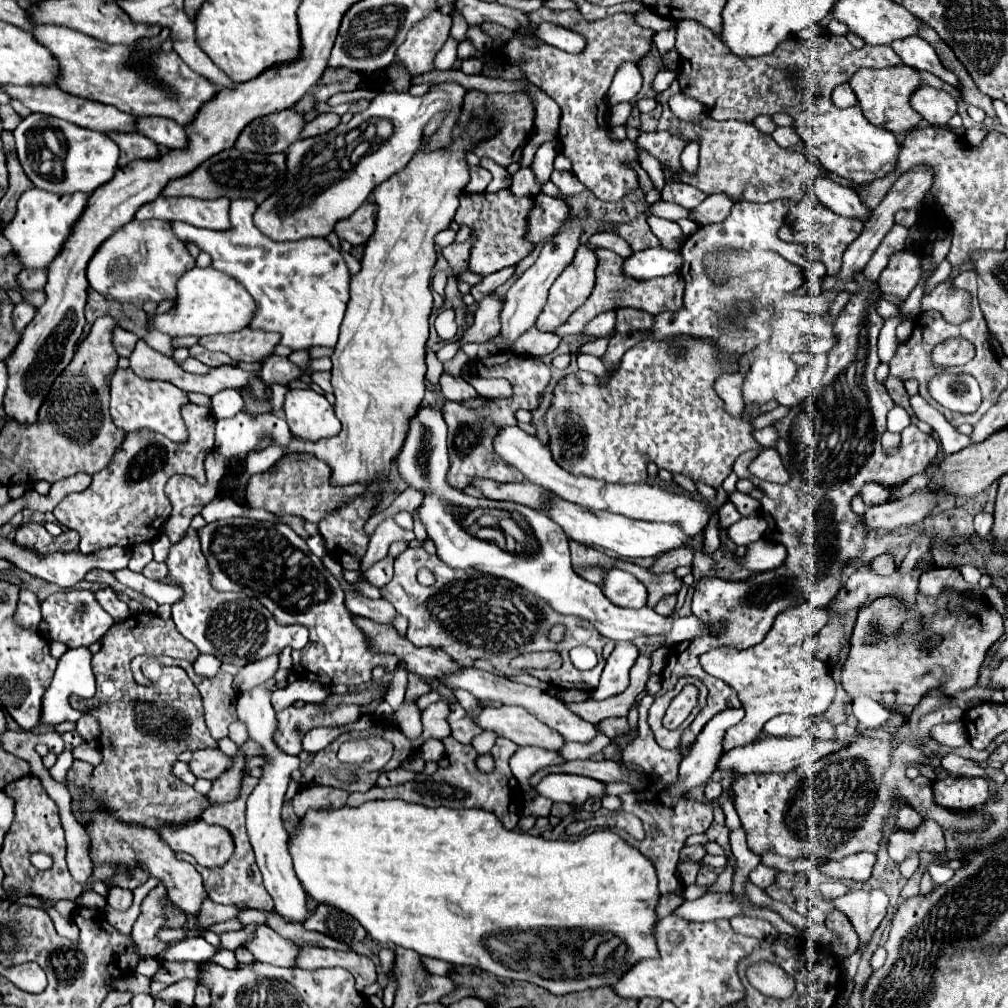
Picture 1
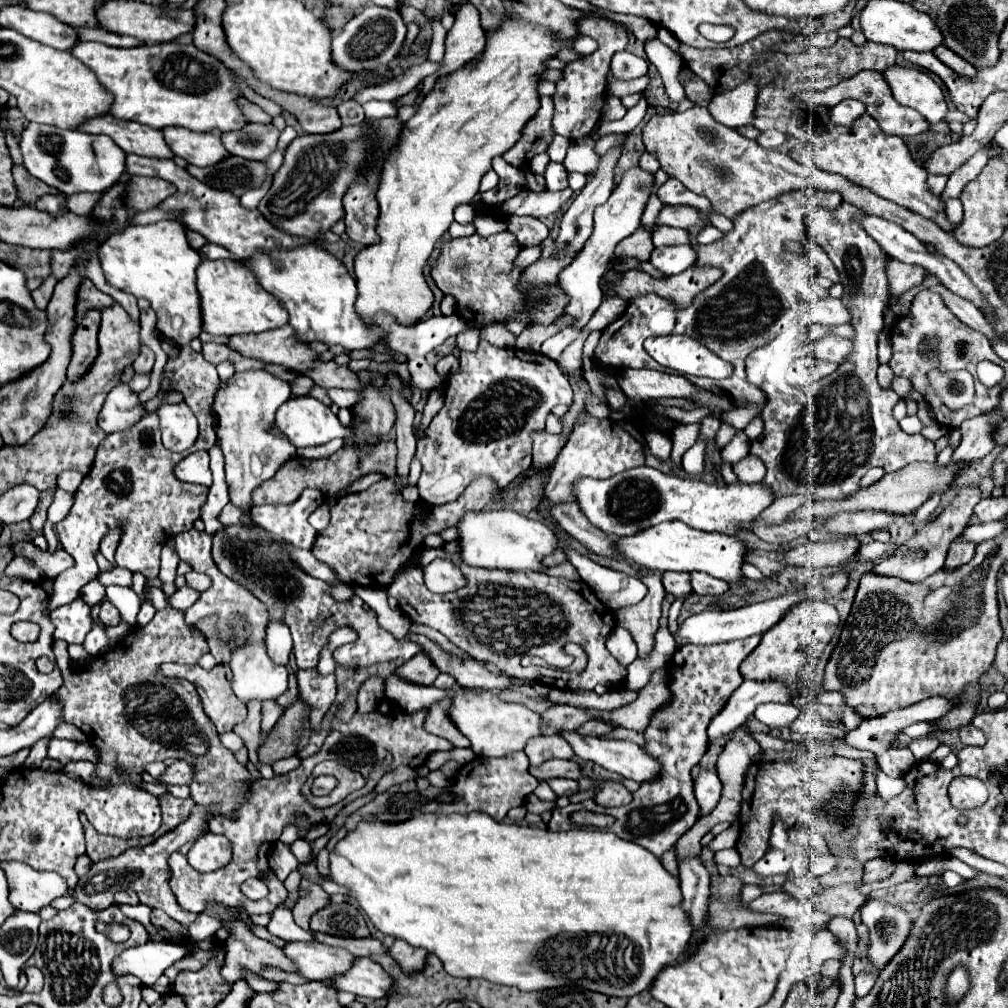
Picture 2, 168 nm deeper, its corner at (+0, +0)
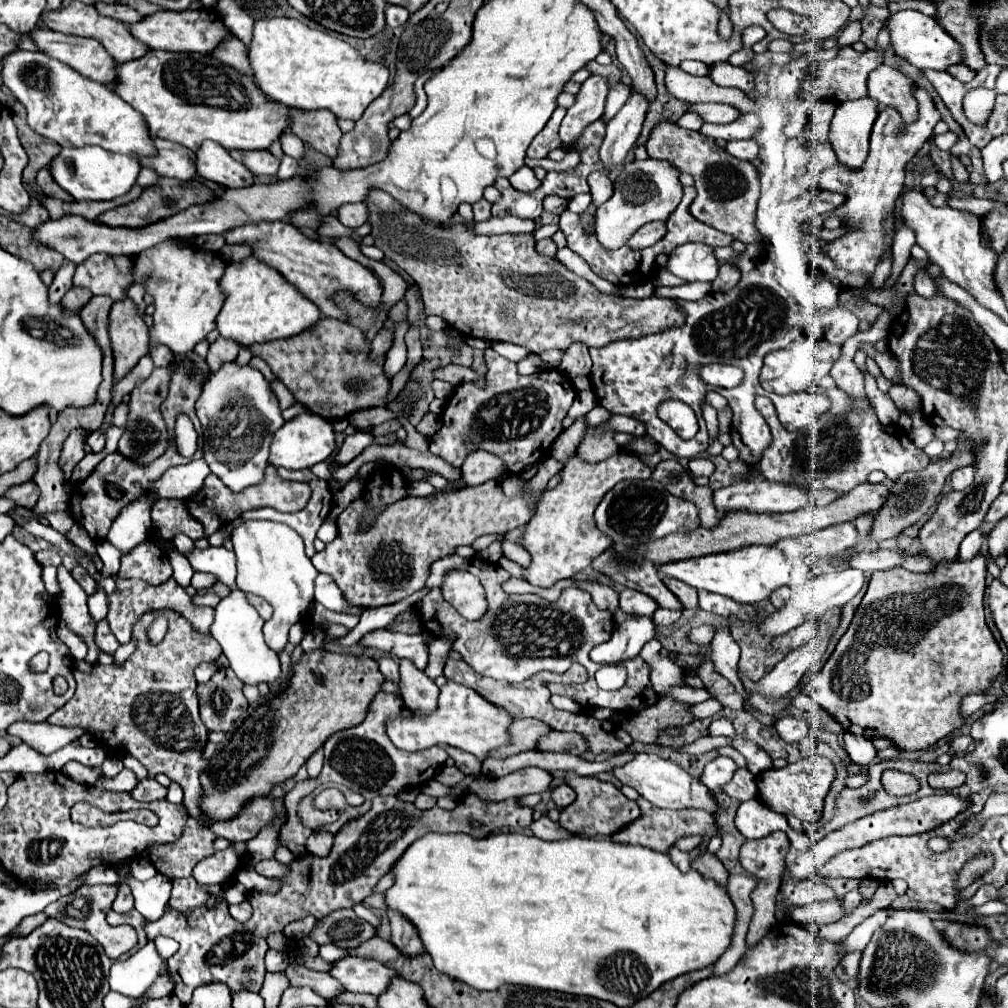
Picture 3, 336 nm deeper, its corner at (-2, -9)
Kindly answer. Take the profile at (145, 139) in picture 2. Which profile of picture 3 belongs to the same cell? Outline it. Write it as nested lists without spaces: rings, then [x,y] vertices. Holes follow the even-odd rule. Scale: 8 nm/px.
[[[155,139],[159,155],[155,157],[139,157],[143,167],[153,167],[161,177],[175,177],[181,181],[199,179],[195,167],[195,153],[187,151],[187,147],[163,139]]]

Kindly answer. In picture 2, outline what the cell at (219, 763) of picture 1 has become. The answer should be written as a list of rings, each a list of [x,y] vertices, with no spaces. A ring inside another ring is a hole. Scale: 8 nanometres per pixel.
[[[175,760],[161,780],[167,784],[189,784],[193,782],[193,766],[189,766],[189,762]]]

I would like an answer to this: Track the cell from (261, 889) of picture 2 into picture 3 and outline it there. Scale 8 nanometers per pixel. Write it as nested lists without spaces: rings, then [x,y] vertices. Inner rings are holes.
[[[381,795],[373,799],[373,807],[367,815],[341,827],[327,857],[313,861],[303,861],[303,857],[297,857],[289,865],[289,873],[279,877],[281,887],[273,895],[255,895],[255,891],[251,891],[247,899],[253,905],[253,917],[247,923],[233,921],[227,911],[227,903],[209,907],[207,911],[191,911],[191,915],[179,915],[177,909],[167,907],[161,919],[145,921],[145,935],[149,941],[165,935],[179,943],[179,951],[169,959],[169,975],[175,981],[173,993],[183,1005],[191,1001],[193,989],[211,981],[223,981],[231,991],[241,987],[249,987],[249,991],[261,991],[267,973],[267,935],[283,933],[287,923],[299,921],[305,915],[323,919],[335,909],[361,903],[373,893],[377,881],[391,871],[395,861],[399,861],[399,855],[403,855],[403,851],[407,851],[415,839],[421,839],[427,833],[465,833],[481,839],[501,831],[503,827],[529,827],[531,821],[533,809],[519,807],[517,799],[485,803],[475,795],[463,795],[457,801],[455,811],[445,811],[441,807],[419,811],[413,803],[403,803],[391,795]],[[469,821],[479,821],[483,827],[471,827]],[[247,967],[251,971],[247,971]]]

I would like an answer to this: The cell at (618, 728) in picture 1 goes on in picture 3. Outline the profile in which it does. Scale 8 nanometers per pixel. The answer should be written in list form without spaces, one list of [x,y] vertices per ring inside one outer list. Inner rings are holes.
[[[551,731],[551,735],[543,735],[543,739],[539,739],[535,749],[537,751],[567,751],[571,755],[581,755],[587,751],[587,745],[581,735]]]

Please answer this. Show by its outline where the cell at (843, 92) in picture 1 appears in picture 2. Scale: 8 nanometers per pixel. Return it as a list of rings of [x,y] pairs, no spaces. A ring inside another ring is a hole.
[[[843,100],[831,108],[831,118],[841,126],[851,126],[853,120],[859,118],[863,112],[865,112],[865,106],[861,106],[859,100]]]

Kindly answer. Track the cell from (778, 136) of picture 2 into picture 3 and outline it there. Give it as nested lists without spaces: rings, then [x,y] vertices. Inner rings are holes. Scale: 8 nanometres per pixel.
[[[729,141],[725,145],[725,151],[735,157],[735,159],[741,159],[741,161],[751,161],[757,157],[759,153],[759,145],[755,141]]]

